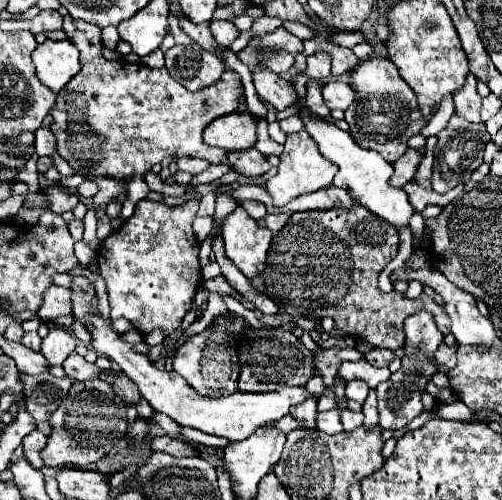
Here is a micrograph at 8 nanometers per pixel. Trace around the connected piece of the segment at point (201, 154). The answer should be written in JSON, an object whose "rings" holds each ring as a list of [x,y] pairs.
{"rings":[[[64,16],[62,30],[80,50],[82,70],[56,96],[50,130],[56,136],[58,154],[76,174],[90,180],[112,178],[124,184],[126,202],[120,220],[112,222],[114,228],[132,216],[138,200],[146,198],[148,186],[144,176],[164,156],[204,158],[210,164],[226,164],[234,172],[226,152],[204,144],[202,132],[218,116],[238,110],[244,96],[244,84],[238,72],[226,70],[216,84],[190,92],[172,80],[166,68],[154,70],[126,60],[106,60],[100,50],[100,28],[84,20]]]}

